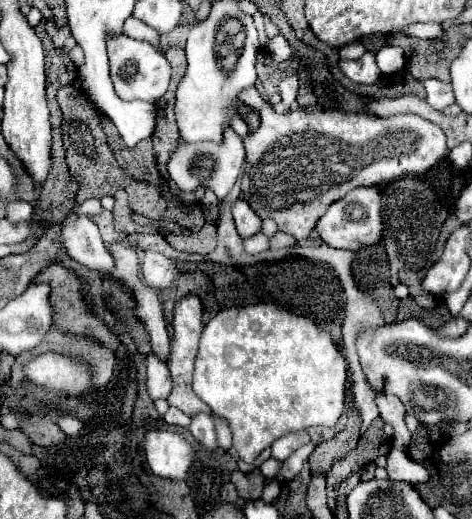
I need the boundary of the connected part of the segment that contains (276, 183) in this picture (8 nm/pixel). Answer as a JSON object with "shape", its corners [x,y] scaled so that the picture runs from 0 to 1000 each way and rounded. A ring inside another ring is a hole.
{"shape":[[[534,166],[504,181],[504,193],[551,220],[547,262],[521,262],[521,335],[513,339],[513,382],[547,408],[551,420],[576,420],[597,447],[648,462],[665,443],[674,420],[691,401],[720,385],[750,362],[801,358],[856,339],[898,339],[928,308],[949,297],[945,258],[932,243],[881,220],[856,224],[788,224],[788,220],[742,220],[725,212],[610,212],[589,220],[568,197],[551,189],[551,177]]]}

